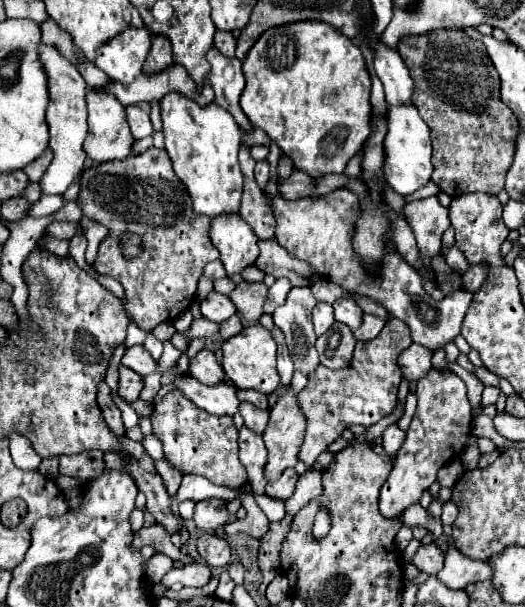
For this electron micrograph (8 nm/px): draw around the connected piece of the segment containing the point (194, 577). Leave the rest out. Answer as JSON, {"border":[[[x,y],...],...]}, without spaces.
{"border":[[[195,562],[195,564],[189,564],[189,566],[183,566],[179,570],[171,568],[161,584],[165,588],[171,588],[175,582],[181,582],[183,586],[193,586],[193,588],[203,588],[207,582],[211,580],[211,568],[203,562]]]}

